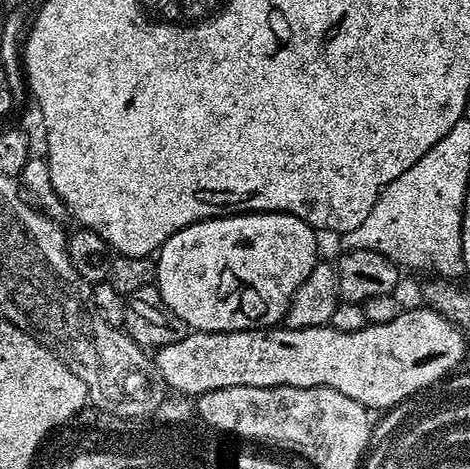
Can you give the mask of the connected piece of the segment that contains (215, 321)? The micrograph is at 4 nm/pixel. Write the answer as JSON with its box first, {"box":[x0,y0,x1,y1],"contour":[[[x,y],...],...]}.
{"box":[154,211,320,331],"contour":[[[277,211],[236,213],[224,215],[218,219],[203,219],[199,223],[173,233],[173,237],[169,237],[169,241],[165,241],[159,248],[155,259],[154,286],[158,287],[161,297],[165,297],[165,305],[169,305],[169,309],[173,309],[173,313],[177,313],[177,317],[181,317],[181,321],[185,321],[188,328],[197,331],[258,331],[274,327],[284,322],[293,293],[297,293],[301,281],[305,281],[305,277],[313,273],[315,264],[320,262],[319,243],[315,240],[315,235],[317,236],[316,228],[310,227],[305,221]]]}

